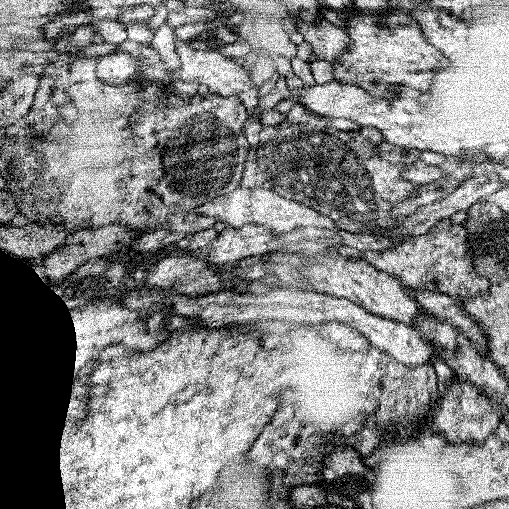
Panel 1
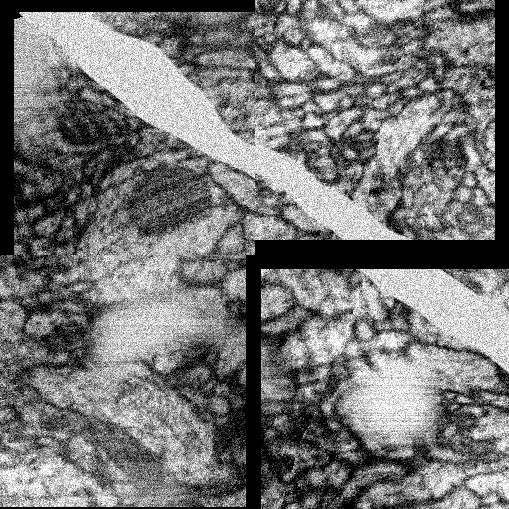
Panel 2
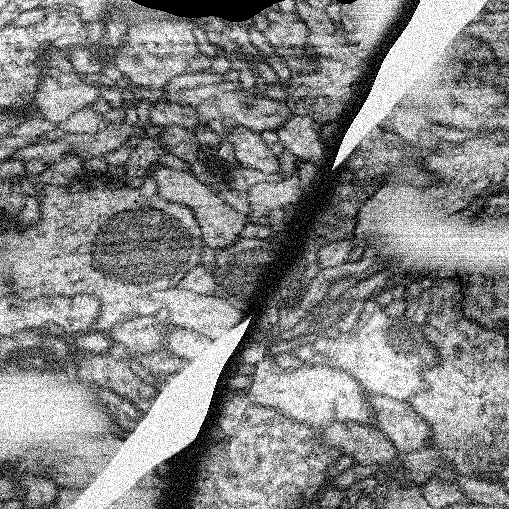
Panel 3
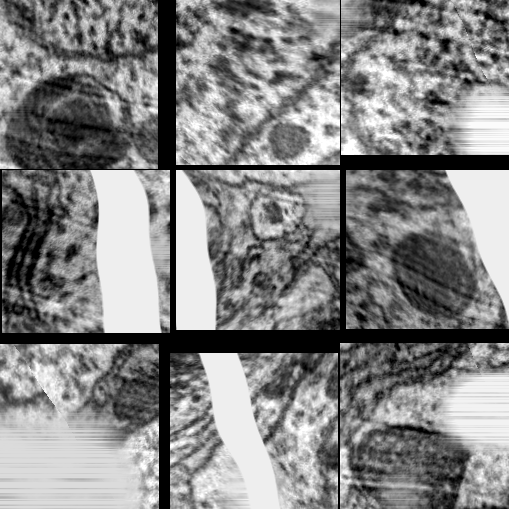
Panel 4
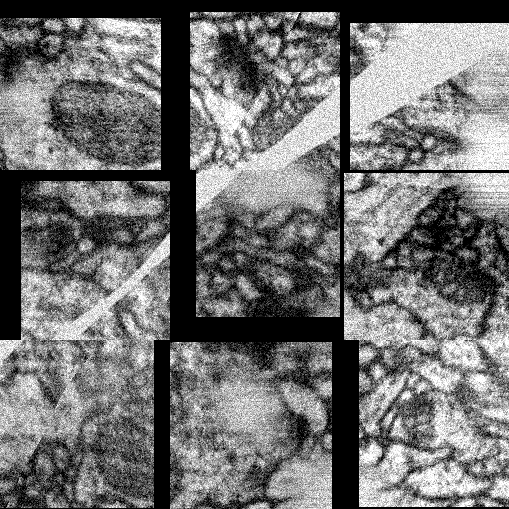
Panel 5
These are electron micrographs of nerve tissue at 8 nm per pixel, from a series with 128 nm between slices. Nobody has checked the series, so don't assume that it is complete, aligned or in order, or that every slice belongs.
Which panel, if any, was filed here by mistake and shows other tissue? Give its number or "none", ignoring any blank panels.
4

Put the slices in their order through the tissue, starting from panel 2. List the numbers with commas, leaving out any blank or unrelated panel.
2, 5, 3, 1

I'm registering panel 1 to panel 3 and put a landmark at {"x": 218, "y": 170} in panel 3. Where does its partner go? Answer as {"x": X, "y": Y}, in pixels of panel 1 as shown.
{"x": 256, "y": 59}

